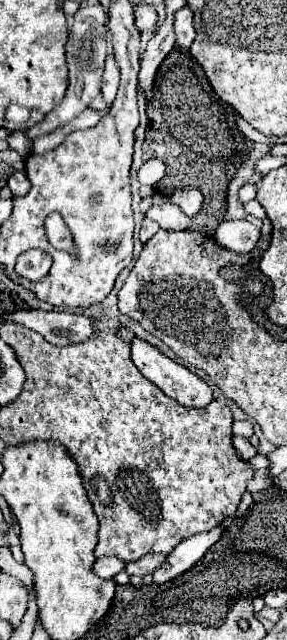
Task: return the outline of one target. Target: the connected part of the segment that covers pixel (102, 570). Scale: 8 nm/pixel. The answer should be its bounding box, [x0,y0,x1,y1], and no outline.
[93,558,125,578]

